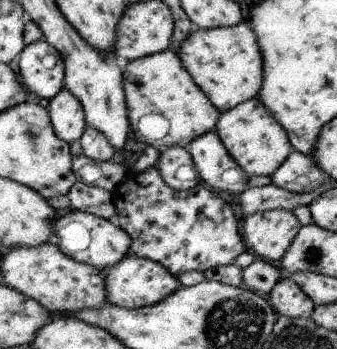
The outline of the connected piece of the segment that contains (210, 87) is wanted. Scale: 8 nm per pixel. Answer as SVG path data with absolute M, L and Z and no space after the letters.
M247 23L232 27L216 27L192 31L190 37L180 45L178 57L184 69L190 73L208 101L218 109L226 111L240 105L242 101L256 98L262 85L264 63L256 41L256 35Z

